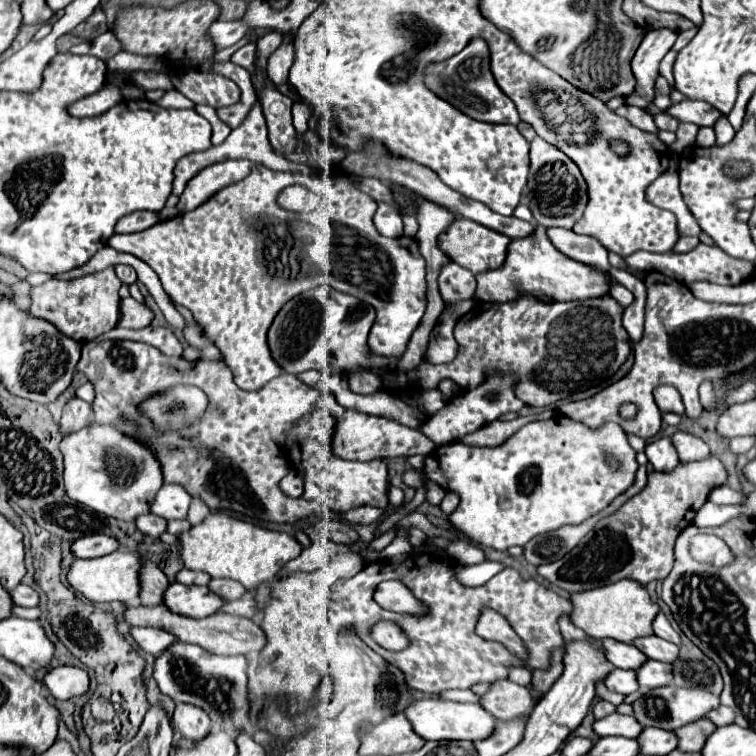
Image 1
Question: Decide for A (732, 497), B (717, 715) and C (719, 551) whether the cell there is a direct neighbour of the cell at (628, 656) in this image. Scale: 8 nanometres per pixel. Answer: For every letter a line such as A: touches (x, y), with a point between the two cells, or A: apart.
A: apart
B: apart
C: apart

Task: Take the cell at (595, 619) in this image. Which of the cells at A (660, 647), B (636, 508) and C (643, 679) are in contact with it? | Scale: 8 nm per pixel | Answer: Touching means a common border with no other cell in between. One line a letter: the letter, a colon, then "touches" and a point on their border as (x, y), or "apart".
A: touches (642, 636)
B: touches (613, 582)
C: apart

